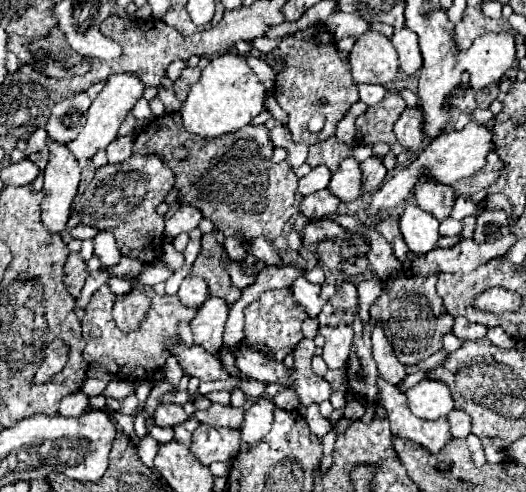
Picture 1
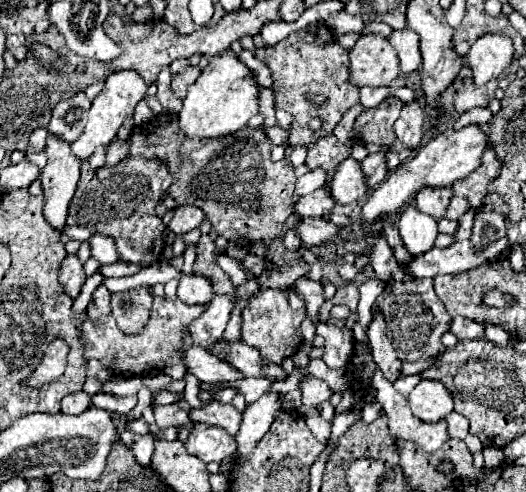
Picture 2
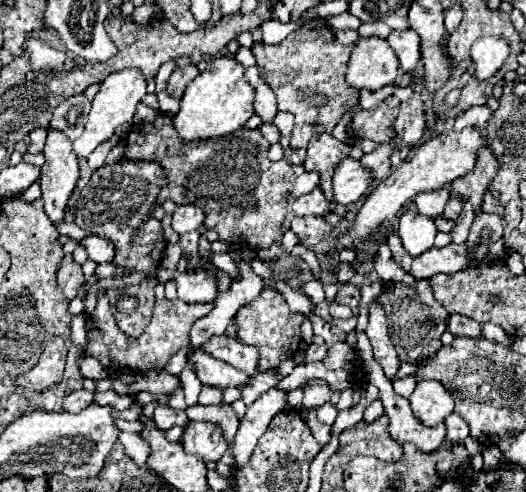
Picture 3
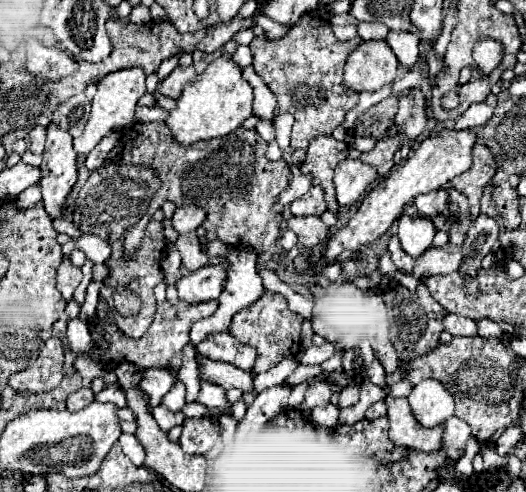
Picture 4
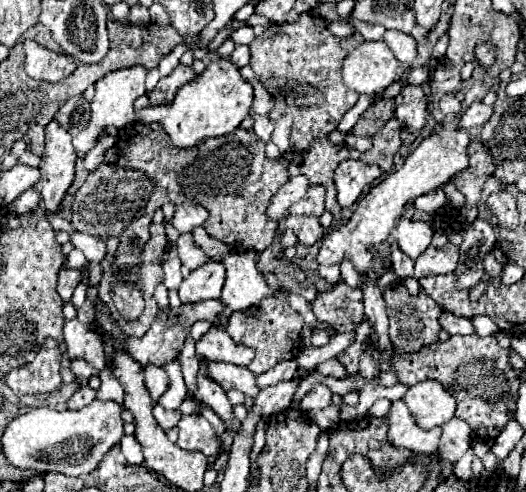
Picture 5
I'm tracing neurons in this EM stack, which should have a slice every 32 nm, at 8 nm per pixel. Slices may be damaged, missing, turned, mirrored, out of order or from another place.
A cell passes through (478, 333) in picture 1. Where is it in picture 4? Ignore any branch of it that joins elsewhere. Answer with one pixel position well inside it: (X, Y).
(457, 326)

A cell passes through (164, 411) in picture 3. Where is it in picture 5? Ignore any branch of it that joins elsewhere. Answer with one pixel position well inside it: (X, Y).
(166, 419)

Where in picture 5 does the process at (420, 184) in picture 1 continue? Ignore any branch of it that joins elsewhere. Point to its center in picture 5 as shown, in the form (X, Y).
(434, 203)

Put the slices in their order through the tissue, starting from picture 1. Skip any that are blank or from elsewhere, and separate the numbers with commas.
1, 2, 3, 4, 5

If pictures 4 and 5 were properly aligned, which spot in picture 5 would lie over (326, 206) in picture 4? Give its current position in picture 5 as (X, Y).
(326, 206)

